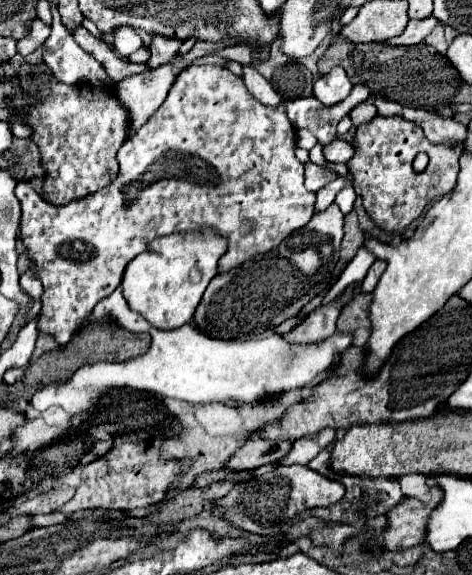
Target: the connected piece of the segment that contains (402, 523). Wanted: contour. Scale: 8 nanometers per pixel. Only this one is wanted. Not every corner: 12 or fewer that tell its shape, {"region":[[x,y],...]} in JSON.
{"region":[[431,488],[431,502],[405,498],[389,510],[383,546],[401,552],[419,546],[427,520],[443,490]]}

